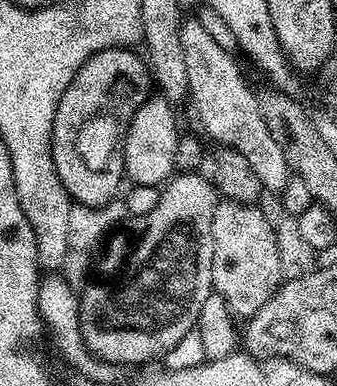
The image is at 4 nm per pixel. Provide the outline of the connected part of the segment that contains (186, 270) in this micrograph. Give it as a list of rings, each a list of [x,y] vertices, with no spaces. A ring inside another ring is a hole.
[[[181,172],[170,178],[168,182],[164,183],[161,190],[159,204],[155,204],[155,208],[151,208],[151,212],[147,212],[138,218],[130,217],[124,223],[123,228],[114,229],[104,239],[103,245],[100,247],[100,250],[102,249],[101,255],[95,258],[91,266],[91,281],[79,294],[81,300],[81,331],[89,350],[97,358],[102,358],[105,362],[114,362],[122,368],[130,368],[129,366],[135,365],[136,362],[149,364],[152,363],[149,362],[152,358],[164,359],[169,350],[175,348],[179,344],[179,340],[183,340],[183,336],[187,336],[187,332],[194,330],[200,323],[203,304],[207,304],[207,296],[214,293],[213,281],[211,280],[211,256],[213,255],[211,220],[215,216],[215,208],[219,201],[217,187],[206,175],[205,178],[203,175],[204,173],[201,172]]]

